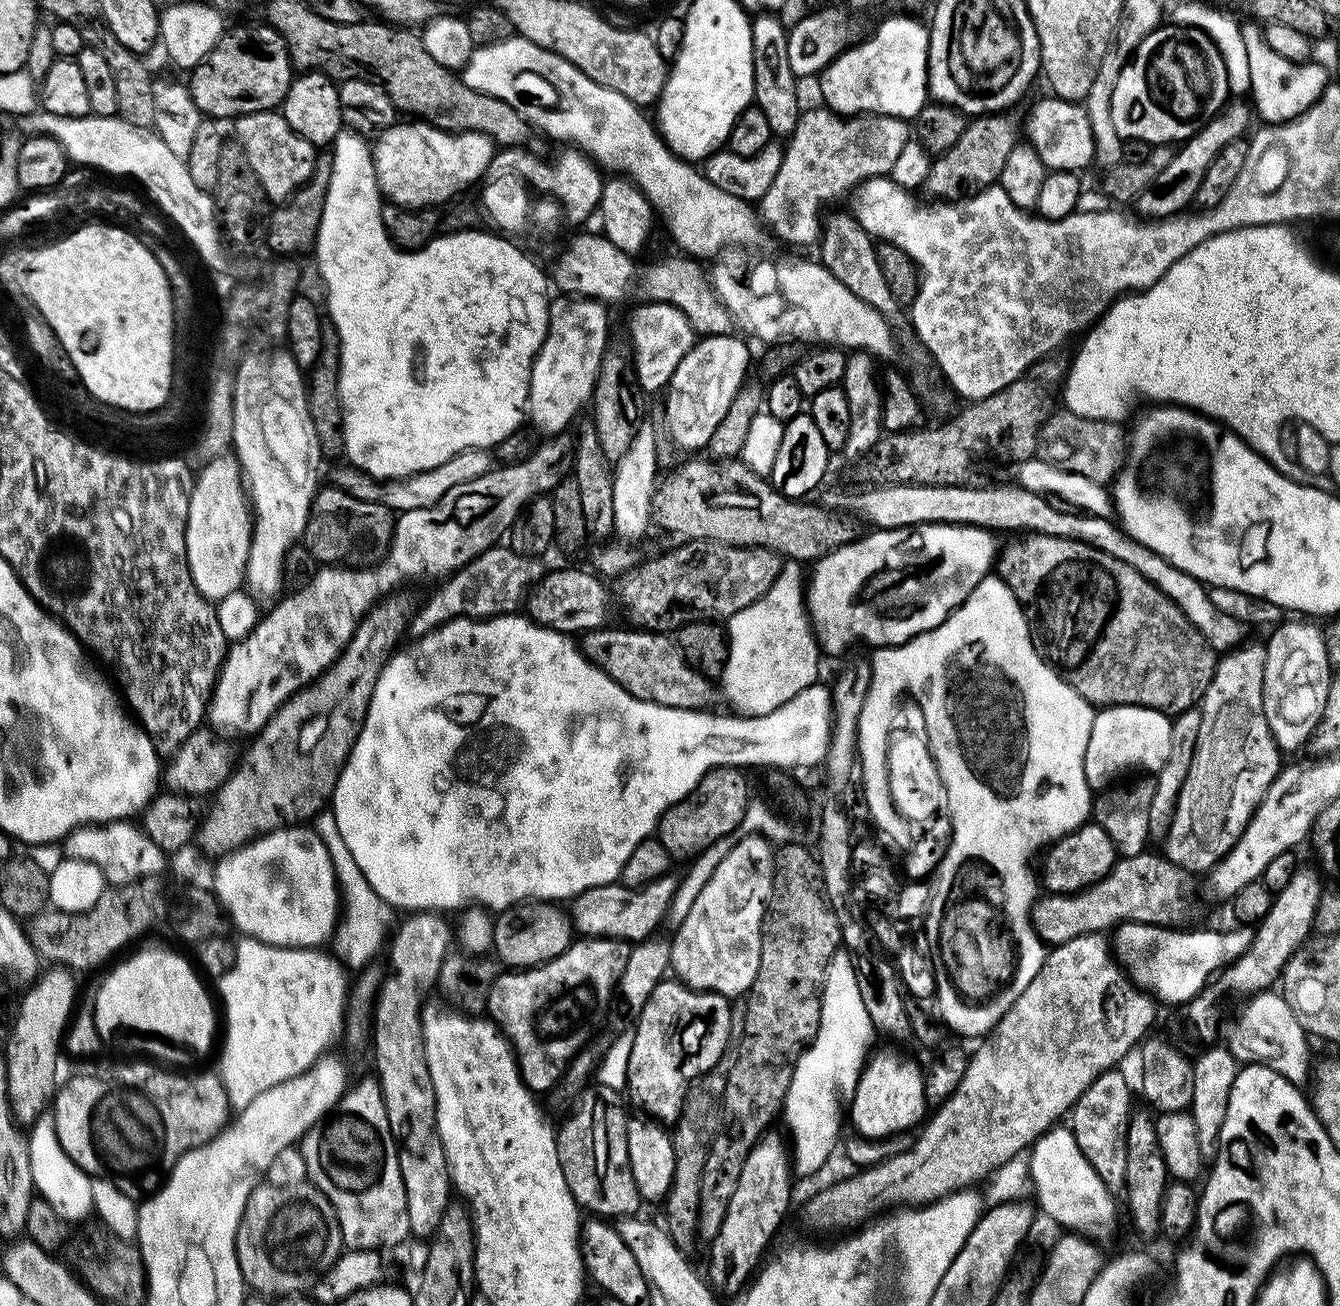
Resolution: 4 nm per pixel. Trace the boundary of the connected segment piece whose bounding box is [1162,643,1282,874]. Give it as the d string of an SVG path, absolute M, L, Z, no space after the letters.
M1248 644L1221 655L1216 662L1216 672L1208 689L1199 701L1201 729L1189 773L1182 782L1177 796L1176 809L1169 830L1163 836L1163 855L1171 864L1178 864L1189 874L1208 874L1221 859L1239 842L1240 836L1251 822L1256 808L1263 801L1268 787L1282 769L1281 749L1276 747L1264 713L1264 649L1265 645Z

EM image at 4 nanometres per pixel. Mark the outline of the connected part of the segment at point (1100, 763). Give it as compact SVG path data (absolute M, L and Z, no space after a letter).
M1133 704L1101 707L1090 730L1090 742L1086 742L1084 769L1089 786L1094 790L1107 789L1131 768L1144 768L1140 770L1148 774L1158 773L1170 756L1172 723L1169 713L1153 708Z

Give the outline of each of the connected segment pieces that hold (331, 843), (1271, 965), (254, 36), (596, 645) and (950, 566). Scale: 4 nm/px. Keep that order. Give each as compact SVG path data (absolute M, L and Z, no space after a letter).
M330 810L321 812L314 821L314 831L323 841L327 852L334 866L336 883L341 895L340 915L334 932L330 937L331 953L347 969L355 970L367 967L380 948L382 935L387 935L388 922L390 920L391 909L384 904L381 897L366 882L365 875L361 868L350 854L349 847L346 846L341 832L337 828L337 820Z
M1299 865L1287 886L1275 895L1271 909L1255 929L1247 951L1219 973L1218 982L1209 983L1185 1004L1183 1009L1185 1018L1190 1021L1193 1032L1206 1041L1206 1044L1215 1041L1213 1039L1216 1036L1218 1016L1214 1004L1222 991L1252 996L1257 992L1271 989L1275 985L1273 983L1279 981L1285 962L1303 945L1301 943L1310 930L1313 931L1317 902L1320 901L1322 888L1322 878L1316 868L1313 865L1312 867Z
M268 24L240 26L225 31L207 59L201 61L190 74L190 82L196 85L196 91L191 93L193 102L200 100L197 108L201 115L215 120L232 120L246 113L273 111L281 105L293 81L294 66L285 39Z
M635 627L593 628L583 633L582 651L597 668L602 669L610 678L614 678L631 696L658 706L670 706L698 712L712 710L722 696L721 689L716 688L711 679L699 672L686 658L680 648L680 641L667 632L650 632L637 630Z
M922 523L913 527L872 530L865 540L853 539L830 552L825 552L811 565L812 577L809 578L808 584L806 580L806 611L821 649L825 653L844 652L855 640L865 640L866 643L872 644L871 646L878 646L883 641L903 640L904 637L919 631L920 628L938 624L937 621L944 616L944 612L953 612L970 594L970 590L974 590L974 586L978 586L980 581L993 571L994 561L998 556L998 543L996 544L995 538L997 537L984 527L965 526L963 523Z

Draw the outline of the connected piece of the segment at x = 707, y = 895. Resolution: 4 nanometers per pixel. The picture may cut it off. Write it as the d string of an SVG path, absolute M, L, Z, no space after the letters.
M759 834L743 835L738 844L733 843L724 856L722 862L715 868L714 874L711 875L710 880L702 888L702 893L698 894L698 898L694 900L694 905L691 906L690 911L686 914L686 918L682 923L675 927L674 936L670 938L670 965L673 975L680 980L681 983L687 984L688 987L696 991L711 991L716 992L720 996L725 996L729 1000L735 1000L736 997L743 997L747 995L749 989L752 988L753 982L758 974L758 967L761 961L761 926L764 924L764 916L768 910L768 904L772 900L773 878L775 876L775 851L773 845L769 842L767 837Z

